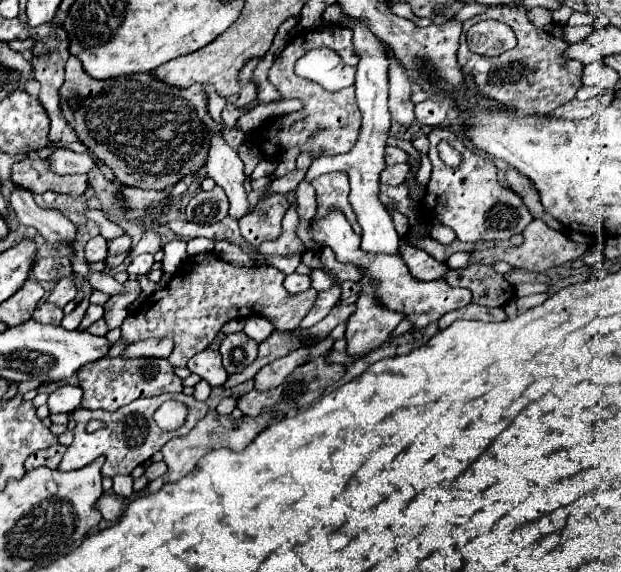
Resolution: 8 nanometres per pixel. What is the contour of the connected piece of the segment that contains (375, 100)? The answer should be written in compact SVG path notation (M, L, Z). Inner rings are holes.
M355 20L353 26L353 44L355 52L359 54L359 64L357 64L357 78L355 78L355 98L357 98L357 108L363 116L361 124L361 134L359 142L351 148L351 152L339 154L339 156L319 156L313 160L307 180L313 180L321 176L323 172L331 170L343 170L349 174L351 180L351 206L357 214L357 220L363 228L363 242L361 250L363 252L385 252L385 254L397 254L399 250L399 234L395 232L395 226L391 222L391 214L387 208L379 202L379 174L385 168L385 142L389 136L391 128L391 116L387 108L387 56L383 56L383 48L387 48L375 34L367 32L359 20Z

